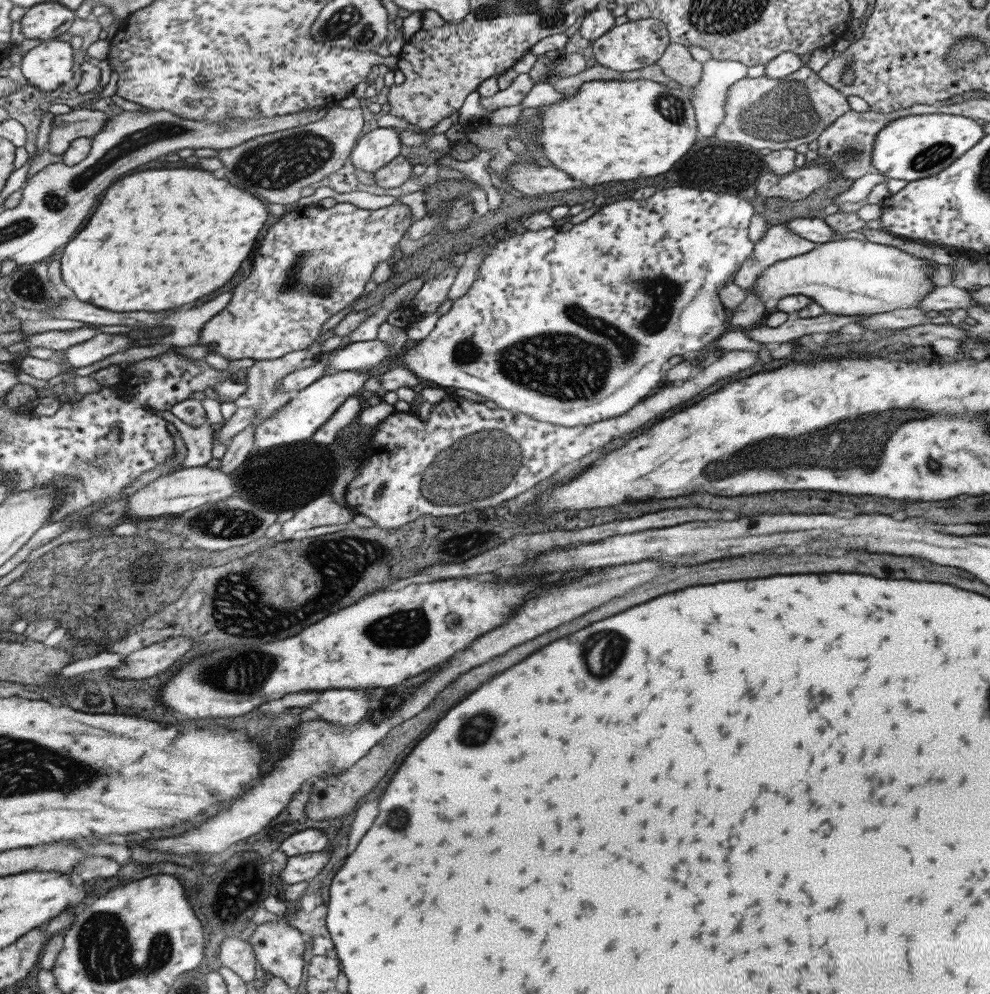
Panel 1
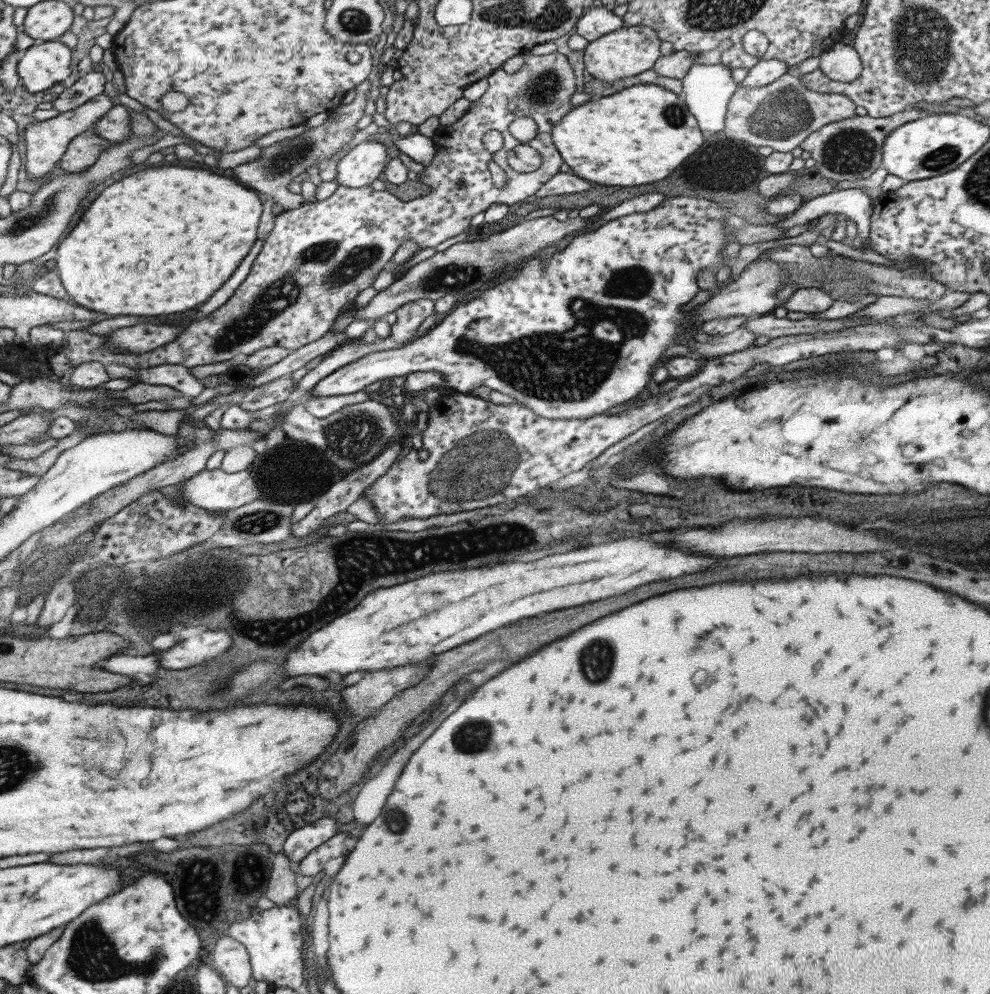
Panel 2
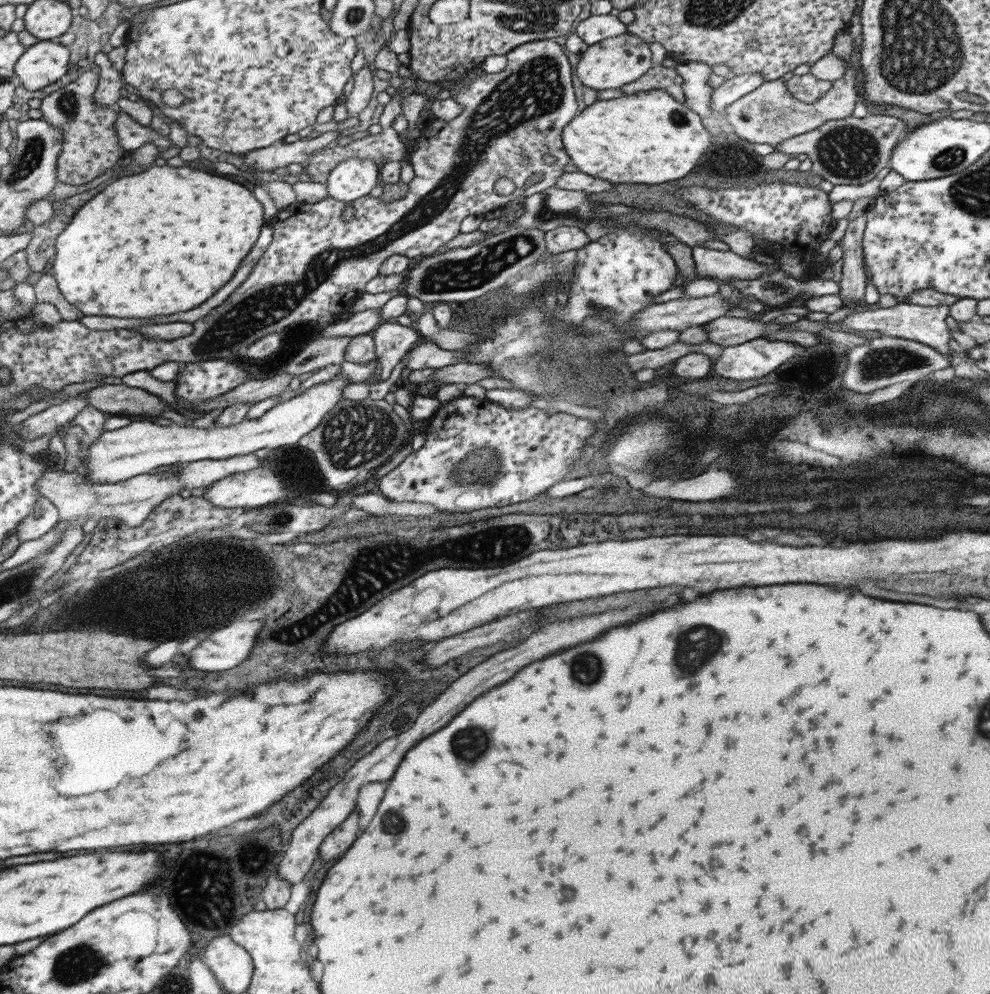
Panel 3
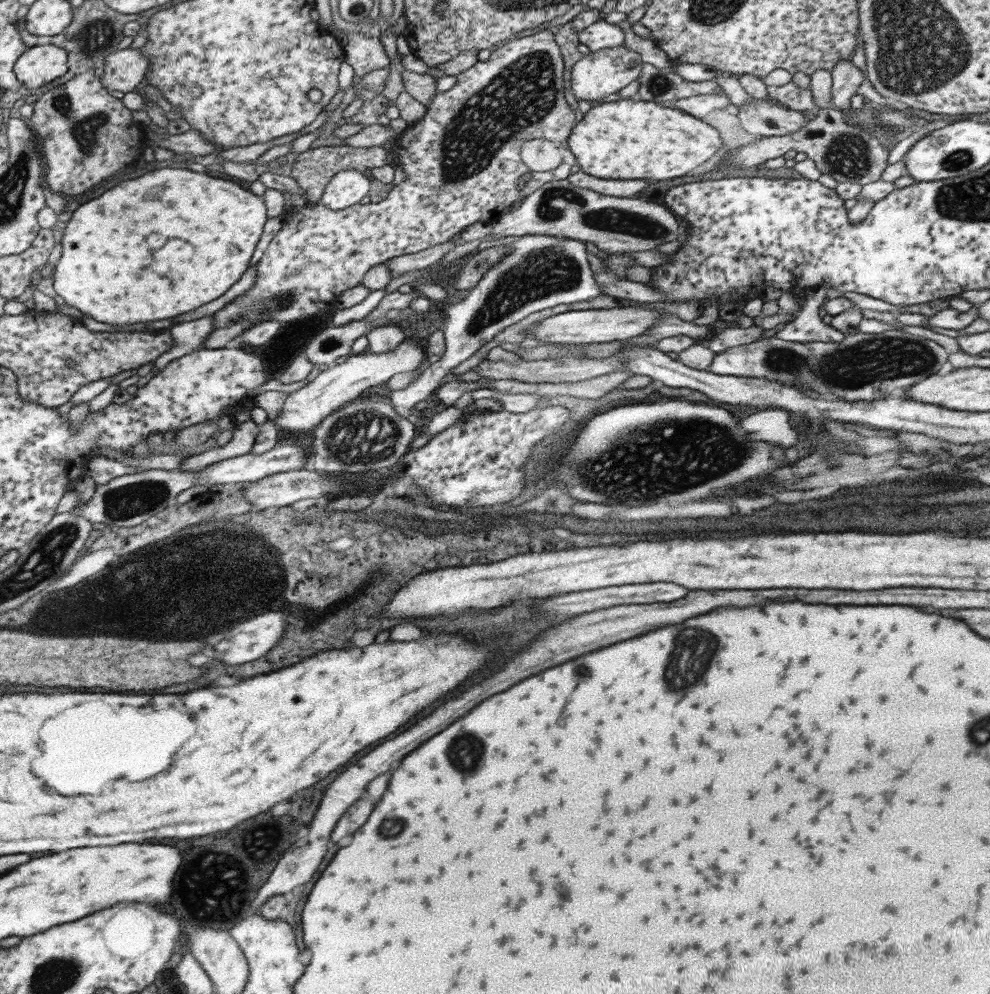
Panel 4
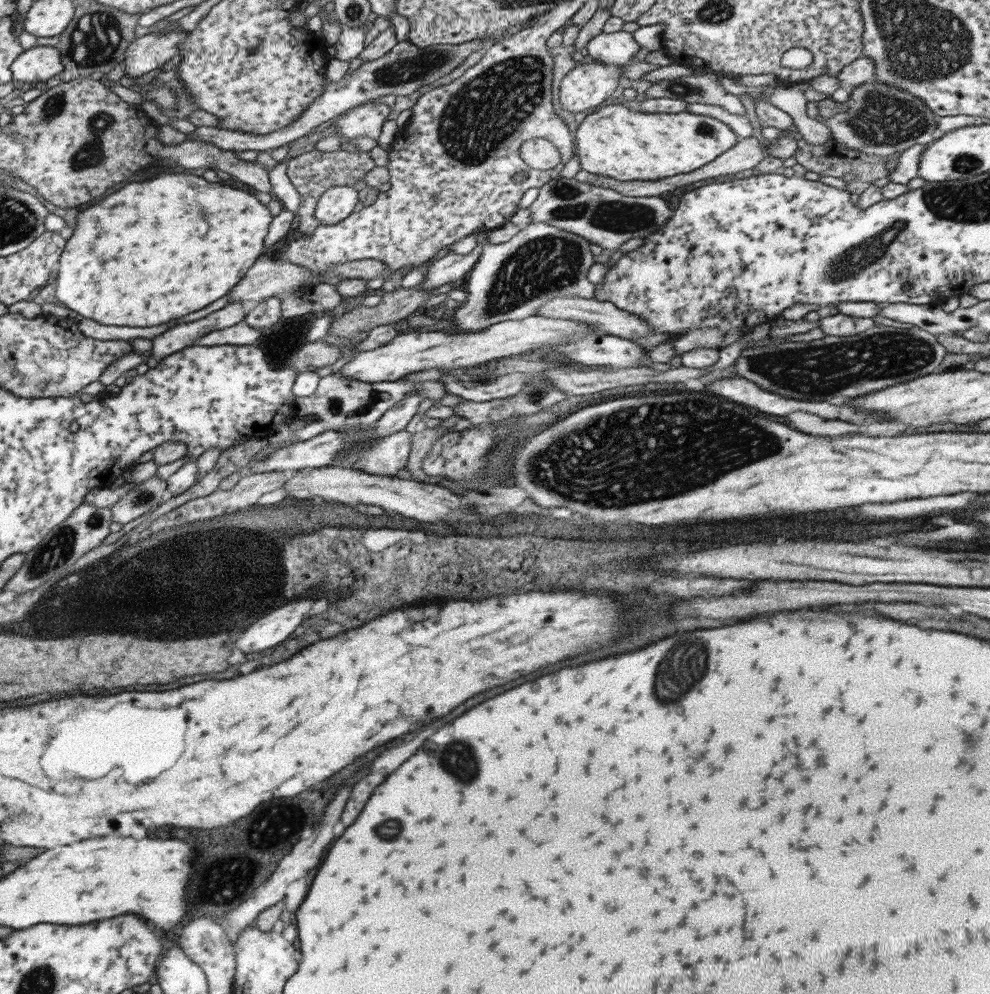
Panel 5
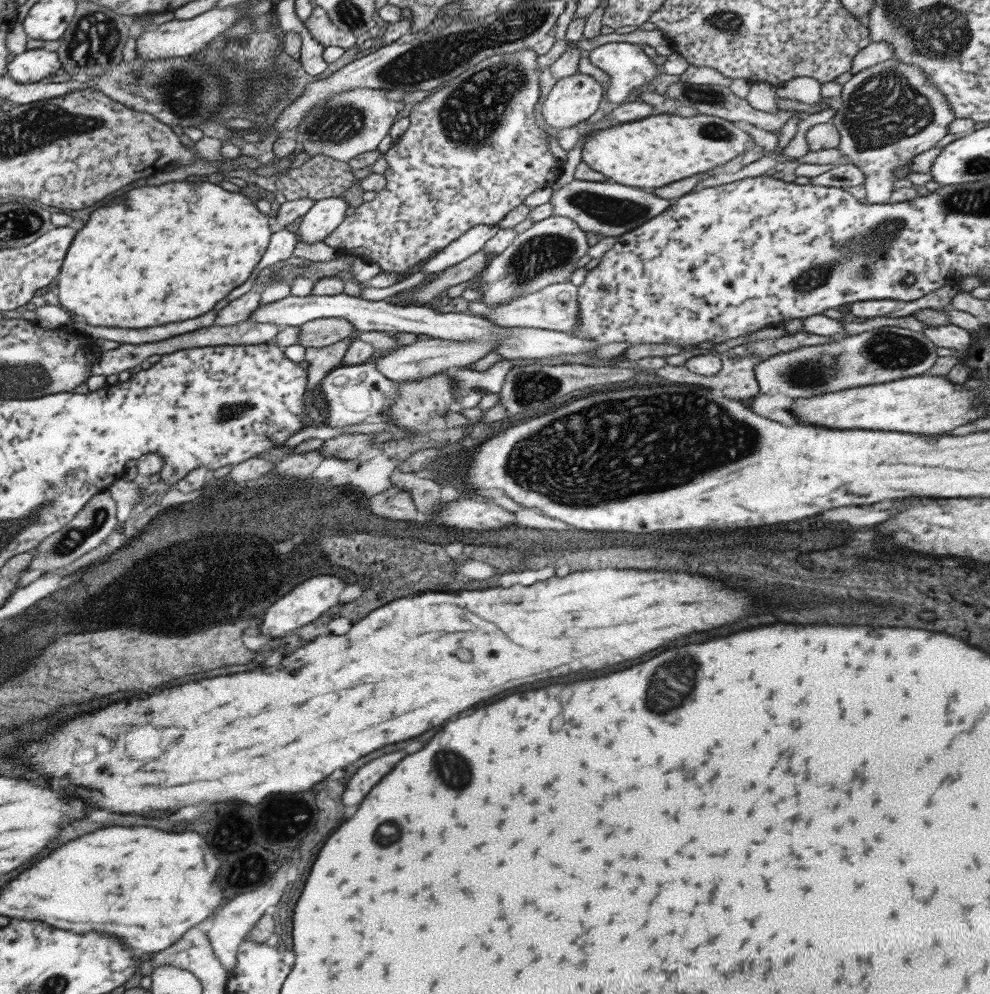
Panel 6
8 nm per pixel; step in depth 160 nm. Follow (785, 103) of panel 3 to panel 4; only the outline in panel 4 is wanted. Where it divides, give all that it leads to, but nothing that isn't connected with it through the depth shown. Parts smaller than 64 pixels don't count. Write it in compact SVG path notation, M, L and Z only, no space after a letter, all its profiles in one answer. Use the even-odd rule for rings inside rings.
M840 60L831 70L832 86L830 87L830 108L845 110L849 108L850 98L856 94L859 84L863 82L861 69L849 60ZM747 98L743 106L737 107L736 116L740 127L757 136L779 136L801 128L805 124L801 111L775 106L766 100Z

